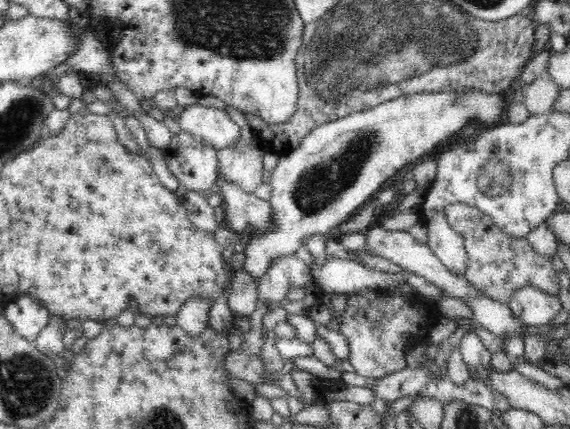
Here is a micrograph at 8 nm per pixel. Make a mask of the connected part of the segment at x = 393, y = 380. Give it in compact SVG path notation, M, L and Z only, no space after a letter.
M408 365L400 371L394 371L383 378L376 379L371 388L375 397L387 402L406 397L406 395L418 394L423 391L429 381L427 369Z

